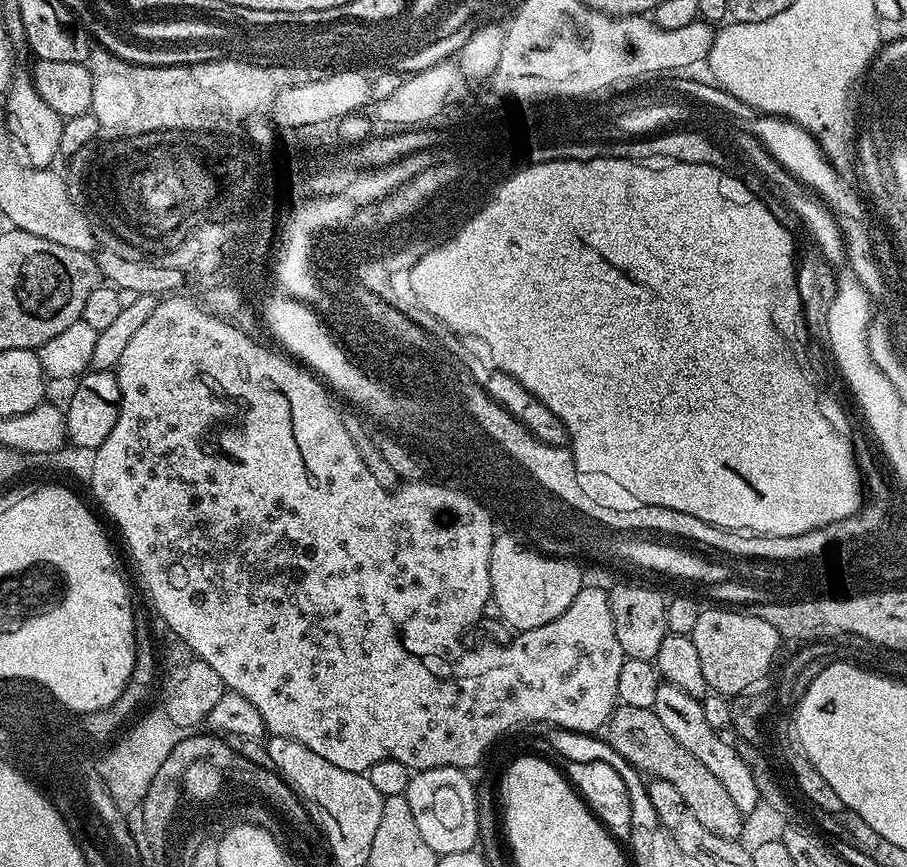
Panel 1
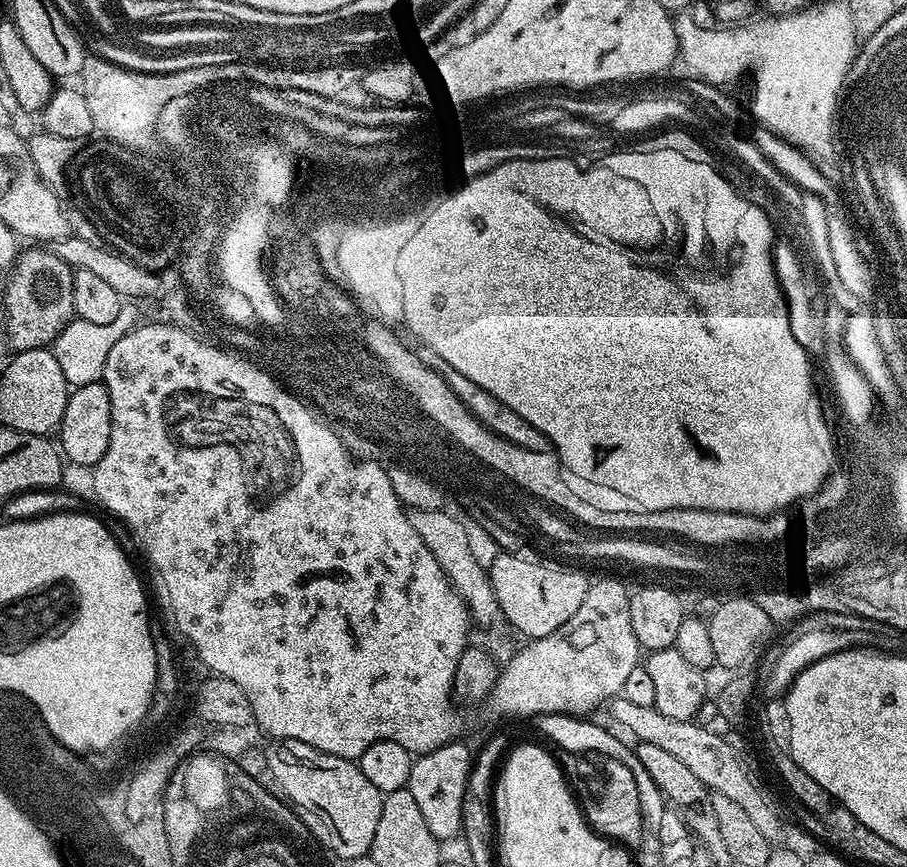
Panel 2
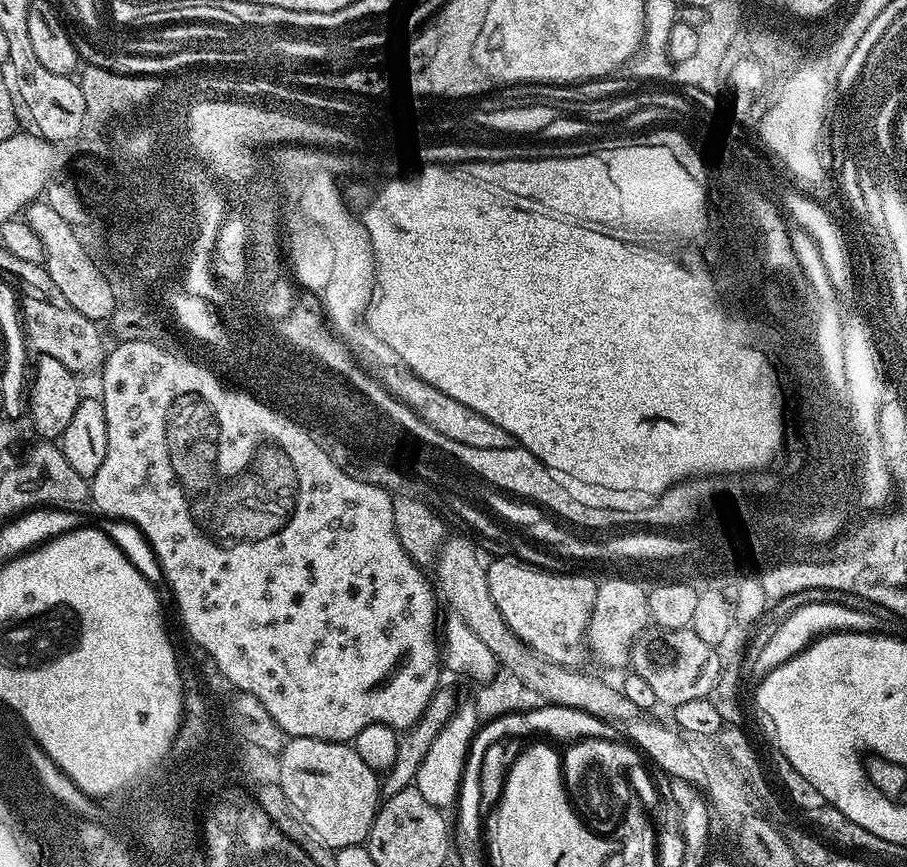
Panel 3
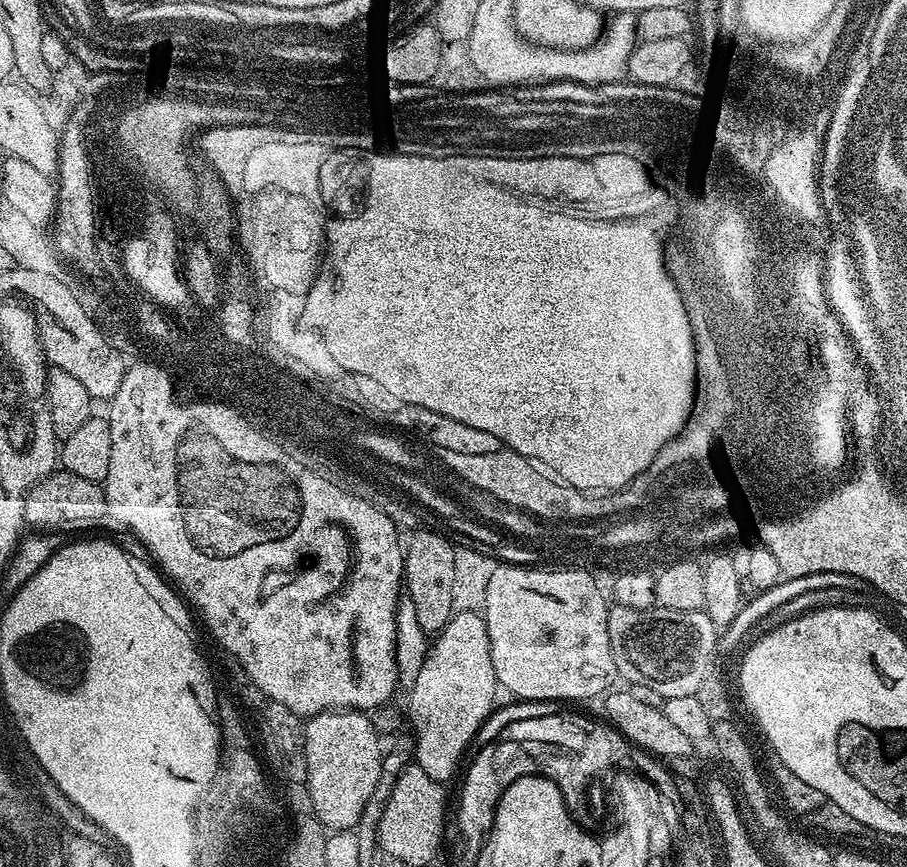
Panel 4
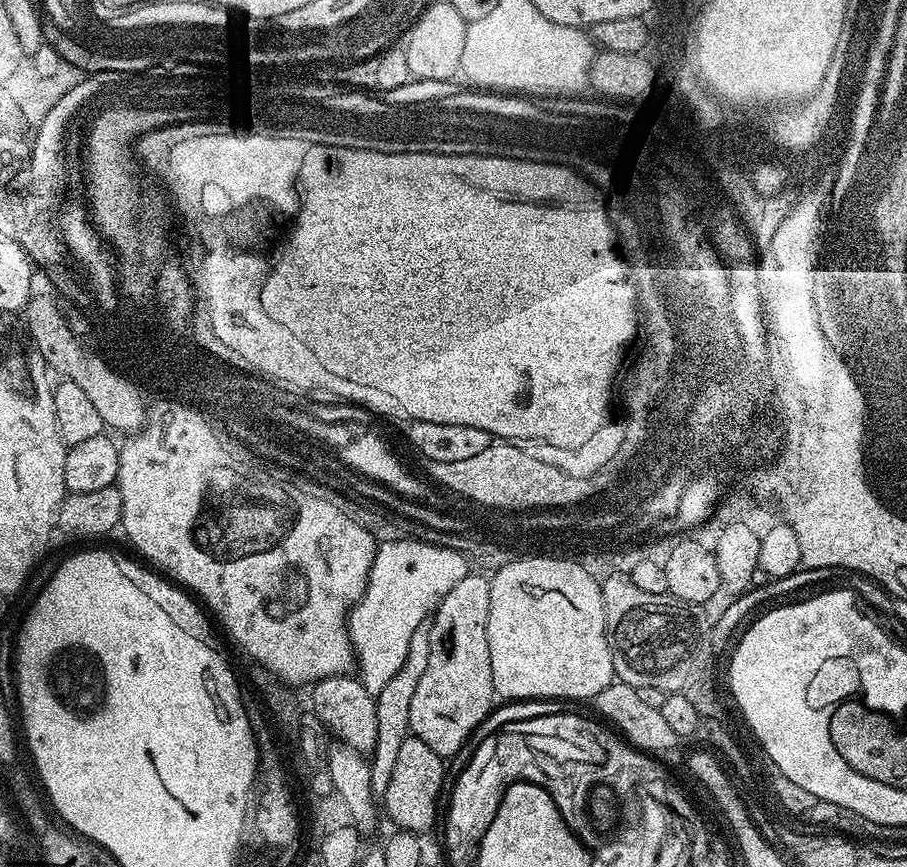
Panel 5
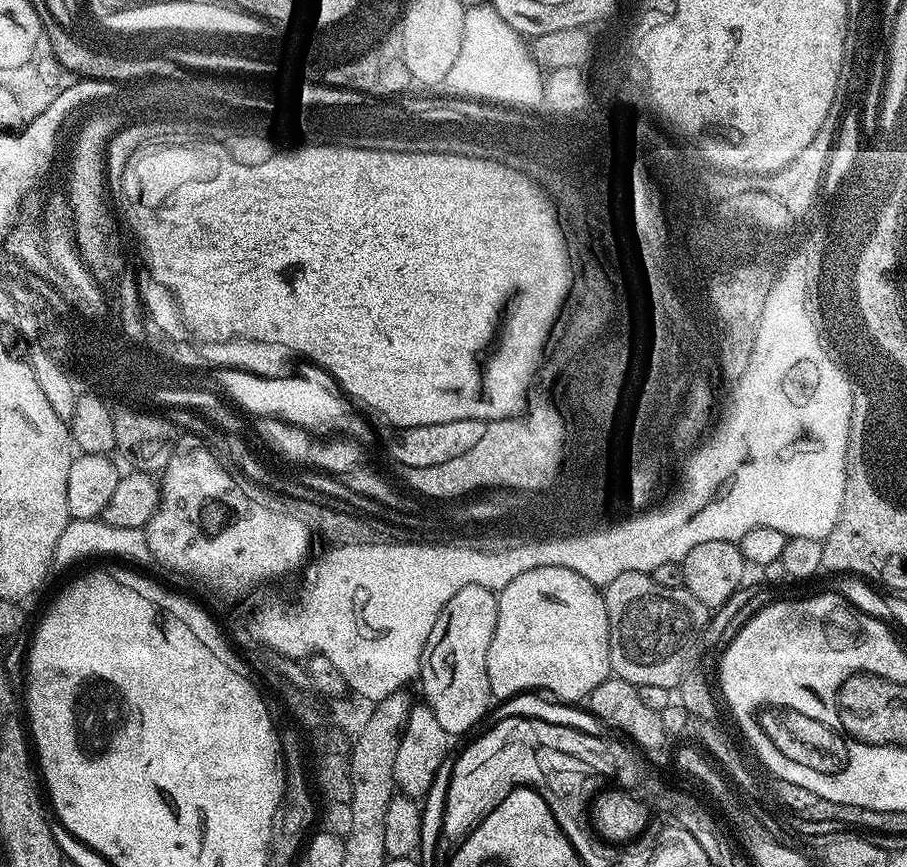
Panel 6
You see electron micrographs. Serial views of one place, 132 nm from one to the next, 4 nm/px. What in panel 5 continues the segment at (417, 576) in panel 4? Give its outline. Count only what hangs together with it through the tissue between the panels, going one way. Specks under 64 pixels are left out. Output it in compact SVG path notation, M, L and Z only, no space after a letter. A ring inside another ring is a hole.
M427 623L420 624L418 630L414 630L414 638L410 638L410 650L406 650L406 662L382 686L382 690L376 697L376 717L378 718L378 736L374 742L370 753L370 782L373 793L382 794L386 786L390 786L390 774L394 774L394 762L398 762L398 746L408 735L410 726L410 702L418 691L418 681L422 679L422 674L426 670L426 661L430 658L430 628Z

